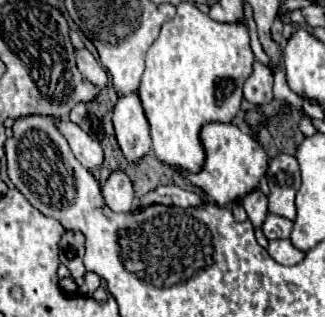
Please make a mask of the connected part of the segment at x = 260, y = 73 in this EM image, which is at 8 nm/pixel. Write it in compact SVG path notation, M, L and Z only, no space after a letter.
M256 62L254 72L250 74L250 78L244 84L244 98L256 106L270 104L272 102L272 84L274 84L274 76L270 68Z

